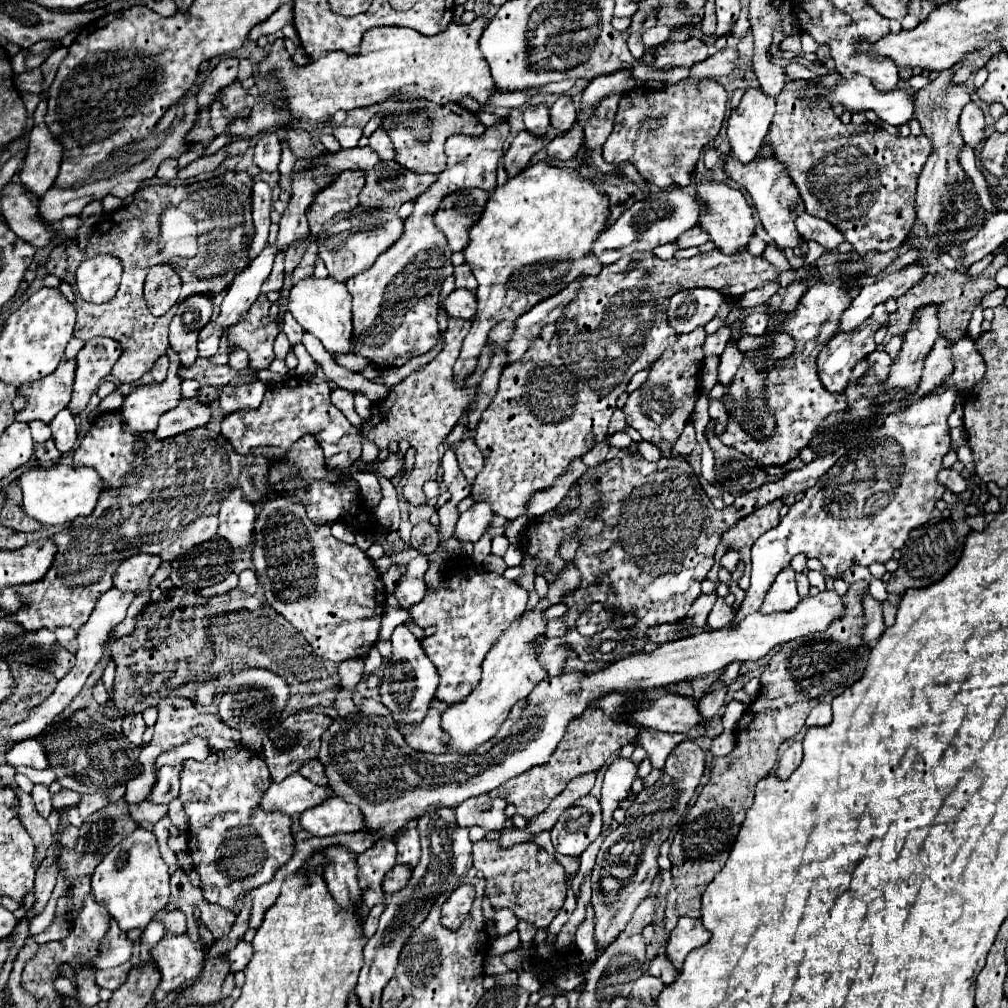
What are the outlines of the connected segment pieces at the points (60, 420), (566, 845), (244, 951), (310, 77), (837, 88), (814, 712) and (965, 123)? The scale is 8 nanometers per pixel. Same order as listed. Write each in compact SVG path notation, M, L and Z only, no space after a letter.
M61 409L57 417L51 421L51 431L53 431L53 441L61 453L71 451L77 439L77 427L75 427L75 417L71 415L69 409Z
M585 795L559 817L551 829L551 841L557 853L579 857L597 839L599 831L601 803L593 795Z
M247 941L237 943L237 947L233 947L233 949L229 951L231 971L235 973L235 971L239 971L239 969L245 969L247 961L251 959L251 955L253 955L253 947L251 947L251 943L247 943Z
M477 17L473 23L469 25L457 25L457 23L449 23L449 27L445 31L441 31L435 37L425 37L419 35L417 31L411 31L407 27L373 27L369 31L363 33L361 45L359 45L359 53L345 53L345 51L333 51L321 59L311 59L307 57L305 65L297 65L281 39L277 39L271 45L269 55L259 63L259 73L257 77L263 77L269 85L269 89L263 95L255 97L255 105L251 109L251 115L245 119L231 119L225 133L229 135L229 141L235 139L253 139L257 133L269 131L271 127L287 127L293 125L295 121L325 121L329 117L333 117L335 111L343 109L355 109L355 107L365 107L365 105L375 105L381 103L383 99L387 99L389 95L405 95L405 97L421 97L421 99L429 99L433 103L459 103L461 97L471 95L475 97L479 103L487 103L487 97L495 91L491 73L487 63L483 63L483 57L479 55L477 49L477 41L479 35L483 33L483 27L487 25L487 19Z
M841 75L841 77L837 79L837 83L831 85L831 87L823 85L823 81L819 81L819 79L807 79L807 81L805 81L805 89L801 91L801 101L807 103L807 105L811 105L811 103L817 105L817 103L821 103L821 101L827 101L829 105L843 105L843 107L845 107L847 111L851 111L851 113L871 109L871 111L877 113L879 119L883 119L885 123L895 125L895 127L907 123L907 121L911 119L911 115L913 115L913 97L911 97L911 95L907 95L907 93L901 91L901 89L895 89L895 91L879 91L879 89L875 89L873 83L871 83L867 77L863 77L863 75L853 75L853 77L843 77L843 75Z
M821 703L815 709L811 709L805 725L807 727L811 727L811 725L827 725L829 721L831 721L831 705L829 703Z
M969 101L959 117L959 131L963 137L971 137L971 147L975 149L981 139L983 139L983 131L985 131L985 115L981 111L981 107L975 101Z

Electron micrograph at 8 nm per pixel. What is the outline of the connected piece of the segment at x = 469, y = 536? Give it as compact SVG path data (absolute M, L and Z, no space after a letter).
M475 503L465 513L459 515L459 521L455 525L453 537L459 543L465 543L465 541L475 543L485 533L485 527L491 523L491 517L493 517L493 513L487 507L487 503Z

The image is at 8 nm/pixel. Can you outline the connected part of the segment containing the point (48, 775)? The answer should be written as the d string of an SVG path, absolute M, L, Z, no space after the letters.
M21 767L21 769L17 769L17 773L25 775L25 777L31 779L33 783L41 783L41 785L51 785L53 781L57 781L53 769L31 769L31 767Z

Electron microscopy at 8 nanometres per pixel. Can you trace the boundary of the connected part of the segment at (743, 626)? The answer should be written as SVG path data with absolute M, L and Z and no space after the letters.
M825 589L821 593L817 593L815 597L801 597L799 605L793 611L787 613L771 613L771 615L761 615L761 613L753 613L747 615L737 627L729 629L723 627L719 631L701 631L697 635L685 637L685 639L677 639L677 641L669 641L665 645L661 645L657 651L653 653L635 653L635 655L627 655L625 659L619 659L615 663L611 663L605 671L599 673L563 673L559 677L547 677L543 679L527 697L529 705L521 717L519 723L513 725L509 737L501 743L497 743L487 755L477 755L477 753L467 753L467 755L435 755L435 753L423 753L423 751L415 751L411 747L407 747L403 735L399 735L399 731L395 729L391 717L383 717L383 715L363 715L359 713L353 719L335 719L333 725L323 733L323 743L321 743L321 751L319 751L319 759L325 765L327 771L327 779L331 789L335 791L335 795L343 797L345 801L353 803L355 807L361 809L363 819L365 819L365 833L377 833L379 837L393 837L393 833L401 827L407 825L407 821L417 819L425 813L431 813L439 807L451 807L455 809L461 801L475 797L475 795L483 795L489 793L491 789L499 787L501 783L505 783L507 779L539 765L545 763L551 757L551 751L555 751L557 743L563 739L565 735L565 727L567 727L567 719L573 719L577 715L583 713L583 709L587 709L589 701L597 699L599 695L605 695L613 689L651 689L651 687L661 687L661 685L671 685L683 679L691 679L697 675L707 675L713 671L719 671L723 667L727 667L733 661L757 661L761 657L765 657L775 645L787 643L791 639L815 633L815 631L825 631L829 627L831 621L835 621L839 615L843 613L843 601L841 597L831 591Z

